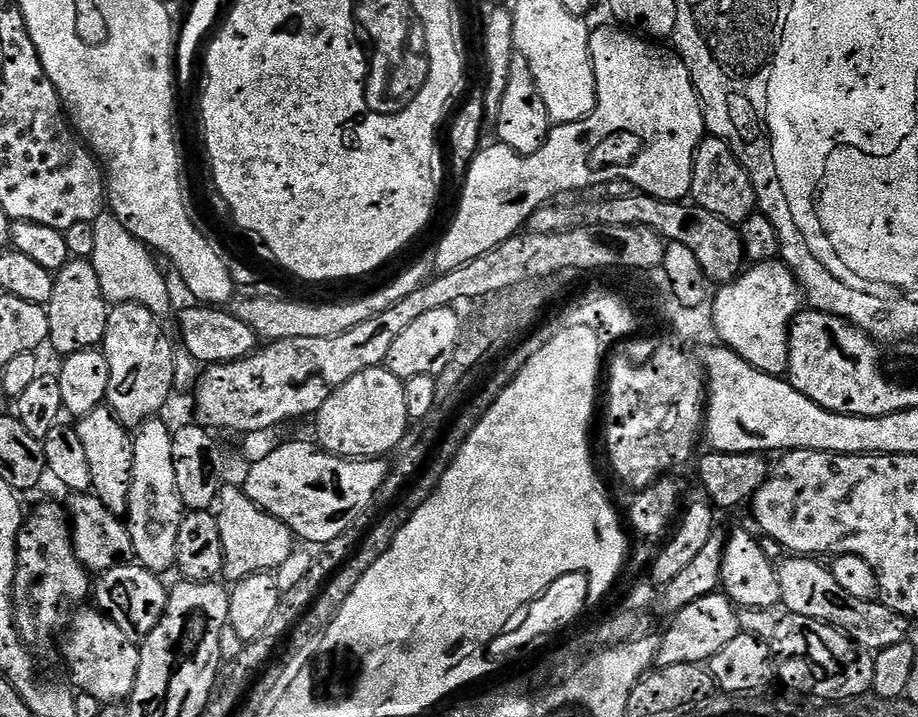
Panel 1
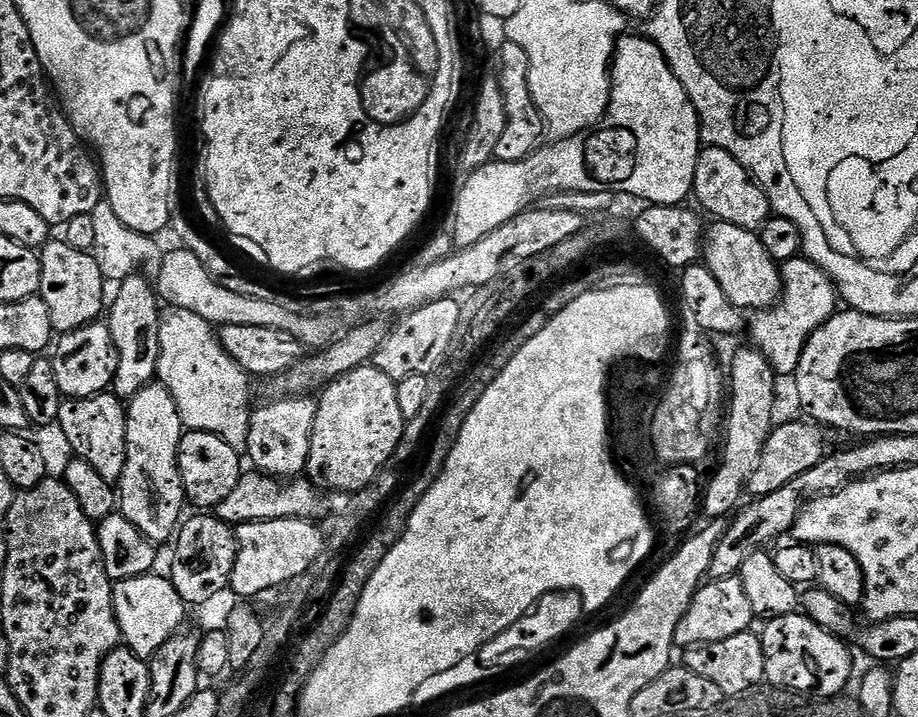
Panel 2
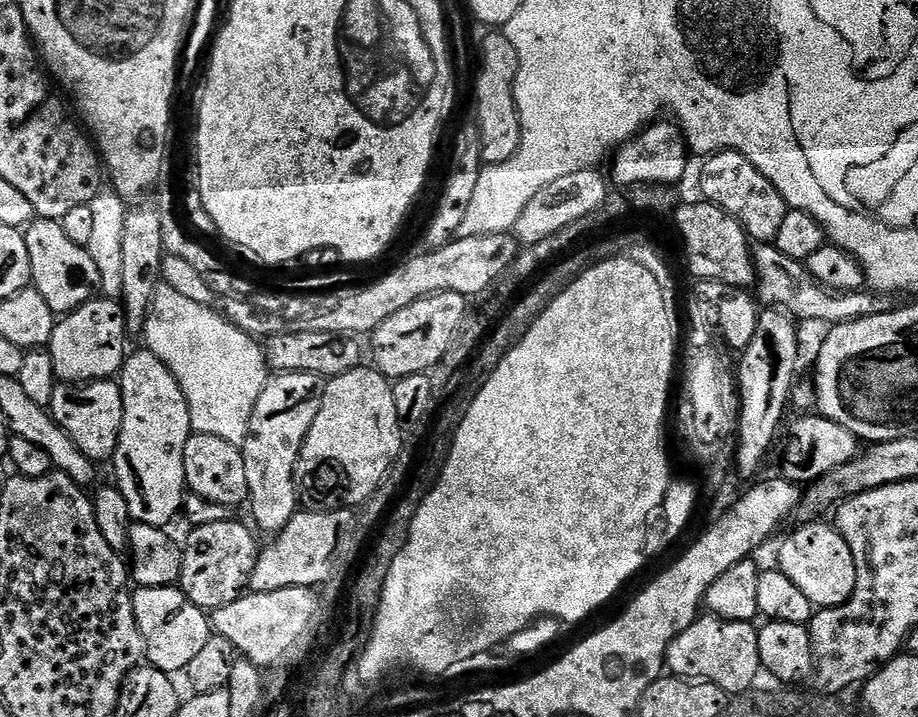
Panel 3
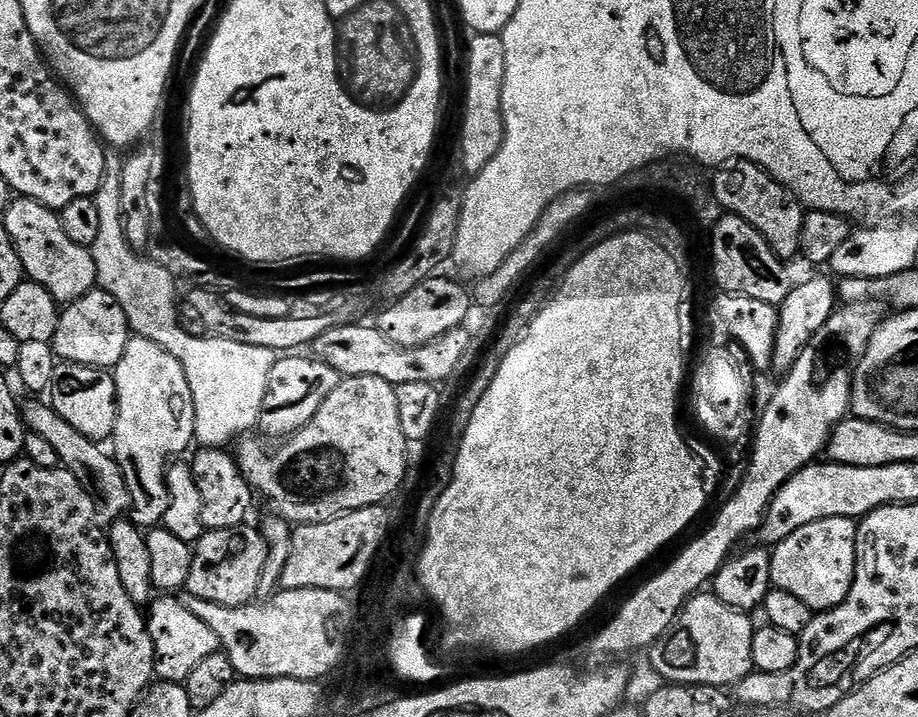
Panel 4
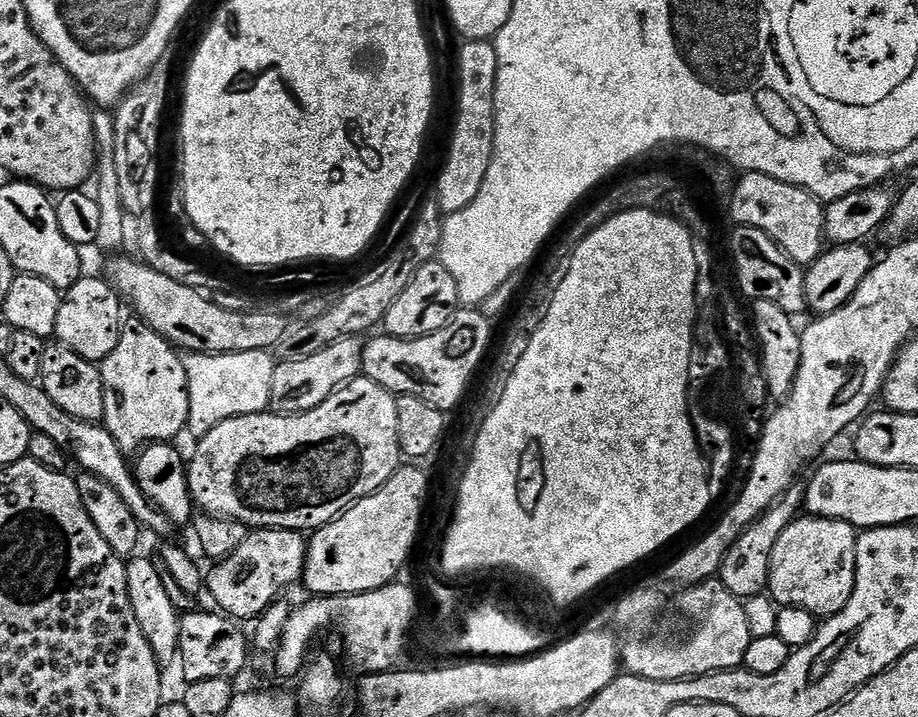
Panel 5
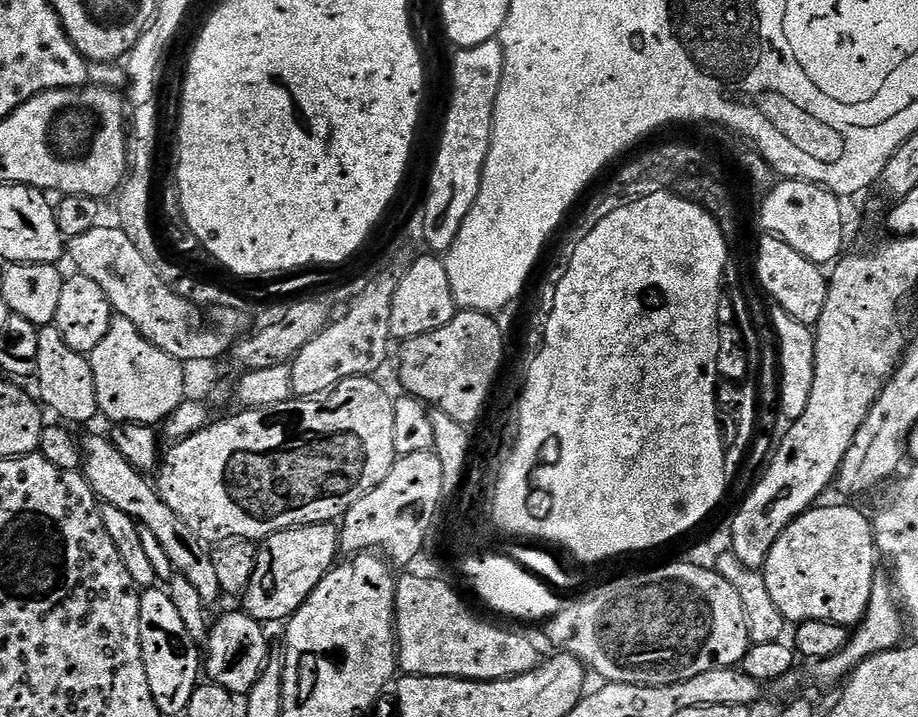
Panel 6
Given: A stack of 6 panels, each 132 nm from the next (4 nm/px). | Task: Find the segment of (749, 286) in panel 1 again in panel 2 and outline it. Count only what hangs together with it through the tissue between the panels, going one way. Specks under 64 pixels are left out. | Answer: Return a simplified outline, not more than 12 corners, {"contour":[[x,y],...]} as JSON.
{"contour":[[801,254],[751,317],[751,343],[795,377],[806,342],[838,311],[836,283]]}

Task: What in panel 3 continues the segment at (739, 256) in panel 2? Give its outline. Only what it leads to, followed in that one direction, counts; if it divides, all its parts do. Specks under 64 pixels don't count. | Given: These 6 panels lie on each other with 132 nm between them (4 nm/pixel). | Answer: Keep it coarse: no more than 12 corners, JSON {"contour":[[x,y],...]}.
{"contour":[[757,243],[759,303],[835,326],[889,311],[887,295],[834,292]]}

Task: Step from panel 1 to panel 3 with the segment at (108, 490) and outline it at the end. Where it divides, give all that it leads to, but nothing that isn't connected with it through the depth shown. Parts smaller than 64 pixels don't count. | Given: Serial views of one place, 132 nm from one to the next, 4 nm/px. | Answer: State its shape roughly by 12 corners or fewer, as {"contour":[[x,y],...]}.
{"contour":[[115,379],[57,383],[54,422],[93,462],[122,430]]}

